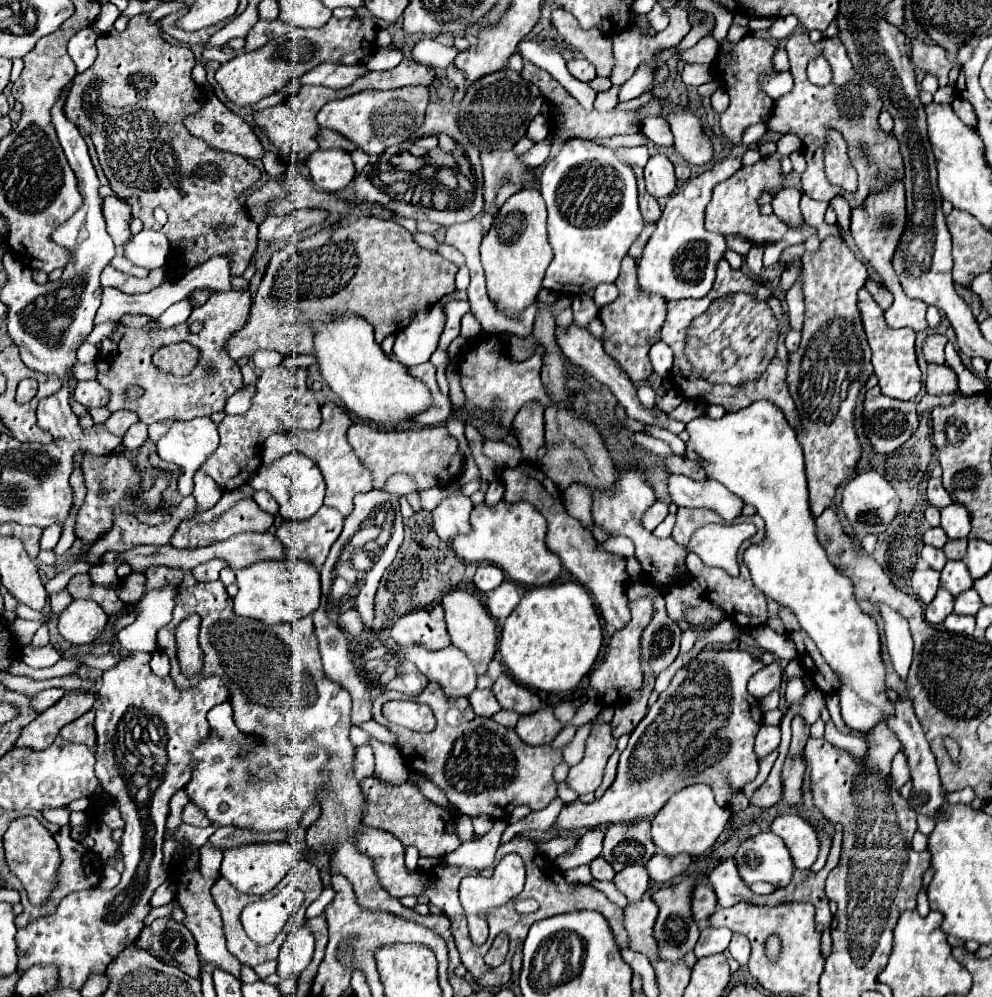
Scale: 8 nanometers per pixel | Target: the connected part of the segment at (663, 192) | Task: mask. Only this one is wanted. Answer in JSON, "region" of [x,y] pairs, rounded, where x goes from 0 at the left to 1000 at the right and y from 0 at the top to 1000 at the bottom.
{"region":[[[658,155],[650,165],[650,182],[652,182],[652,192],[660,200],[674,198],[682,184],[676,161],[670,155]]]}

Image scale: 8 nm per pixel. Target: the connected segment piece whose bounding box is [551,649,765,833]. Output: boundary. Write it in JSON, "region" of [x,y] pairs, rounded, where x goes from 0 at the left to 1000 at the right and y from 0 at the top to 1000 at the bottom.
{"region":[[[709,651],[699,659],[686,675],[686,681],[678,679],[674,689],[664,697],[664,701],[654,709],[648,723],[640,729],[640,733],[634,739],[632,751],[626,755],[624,761],[624,773],[620,785],[614,789],[614,793],[594,807],[586,805],[584,801],[570,807],[555,827],[557,834],[578,834],[578,831],[596,831],[602,827],[614,827],[624,823],[640,823],[648,819],[660,817],[676,797],[682,793],[701,787],[711,785],[719,791],[721,803],[731,809],[735,803],[735,797],[741,791],[749,791],[751,785],[759,783],[763,777],[763,757],[759,753],[761,737],[767,729],[769,715],[765,709],[765,703],[755,697],[753,683],[757,677],[761,677],[765,671],[769,671],[771,665],[761,661],[753,653],[719,653]]]}

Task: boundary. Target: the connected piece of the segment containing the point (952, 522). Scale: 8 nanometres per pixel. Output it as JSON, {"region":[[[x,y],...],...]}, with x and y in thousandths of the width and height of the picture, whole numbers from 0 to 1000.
{"region":[[[959,505],[957,509],[951,509],[949,511],[949,529],[957,541],[975,539],[979,533],[979,523],[977,523],[975,511],[971,511],[967,505]]]}

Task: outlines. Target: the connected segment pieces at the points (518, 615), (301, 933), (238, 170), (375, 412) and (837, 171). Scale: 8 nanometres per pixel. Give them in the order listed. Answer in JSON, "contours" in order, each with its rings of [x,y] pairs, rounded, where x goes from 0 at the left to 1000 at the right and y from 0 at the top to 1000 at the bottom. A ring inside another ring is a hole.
{"contours":[[[[580,583],[533,591],[525,599],[519,613],[509,621],[507,633],[505,633],[505,643],[503,643],[505,659],[507,659],[509,667],[513,669],[513,673],[517,675],[517,679],[525,687],[545,691],[545,693],[557,693],[557,695],[578,691],[598,669],[598,665],[604,657],[604,651],[606,651],[604,619],[600,615],[600,609],[598,609],[598,603],[596,603],[592,591]]],[[[309,928],[301,930],[299,934],[291,936],[283,954],[281,954],[281,972],[279,976],[283,982],[289,982],[291,978],[303,978],[303,974],[311,968],[316,960],[316,936]]],[[[148,15],[132,17],[122,35],[100,35],[98,49],[98,63],[74,77],[64,105],[66,117],[80,127],[88,127],[112,190],[132,204],[134,218],[142,220],[146,230],[164,232],[172,238],[176,248],[180,248],[180,254],[174,256],[172,264],[176,276],[189,274],[191,268],[201,266],[205,260],[211,260],[221,252],[233,252],[237,244],[233,276],[241,278],[259,251],[260,226],[253,222],[249,210],[239,200],[263,180],[263,172],[241,155],[213,151],[207,143],[189,135],[189,129],[182,123],[184,115],[193,115],[205,105],[205,95],[193,79],[193,71],[197,67],[195,51],[170,45],[162,37],[158,23],[148,23]],[[221,224],[233,226],[233,230],[217,234],[213,226]]],[[[358,314],[336,316],[332,322],[314,324],[314,332],[318,350],[316,356],[322,372],[352,412],[380,426],[400,426],[432,408],[434,394],[430,392],[430,386],[416,380],[406,364],[386,354],[384,346],[376,338],[376,326],[372,326],[366,318]]],[[[834,129],[834,145],[830,161],[832,161],[832,176],[838,186],[848,188],[854,194],[864,192],[864,176],[858,168],[858,161],[854,159],[854,143],[842,129]]]]}

